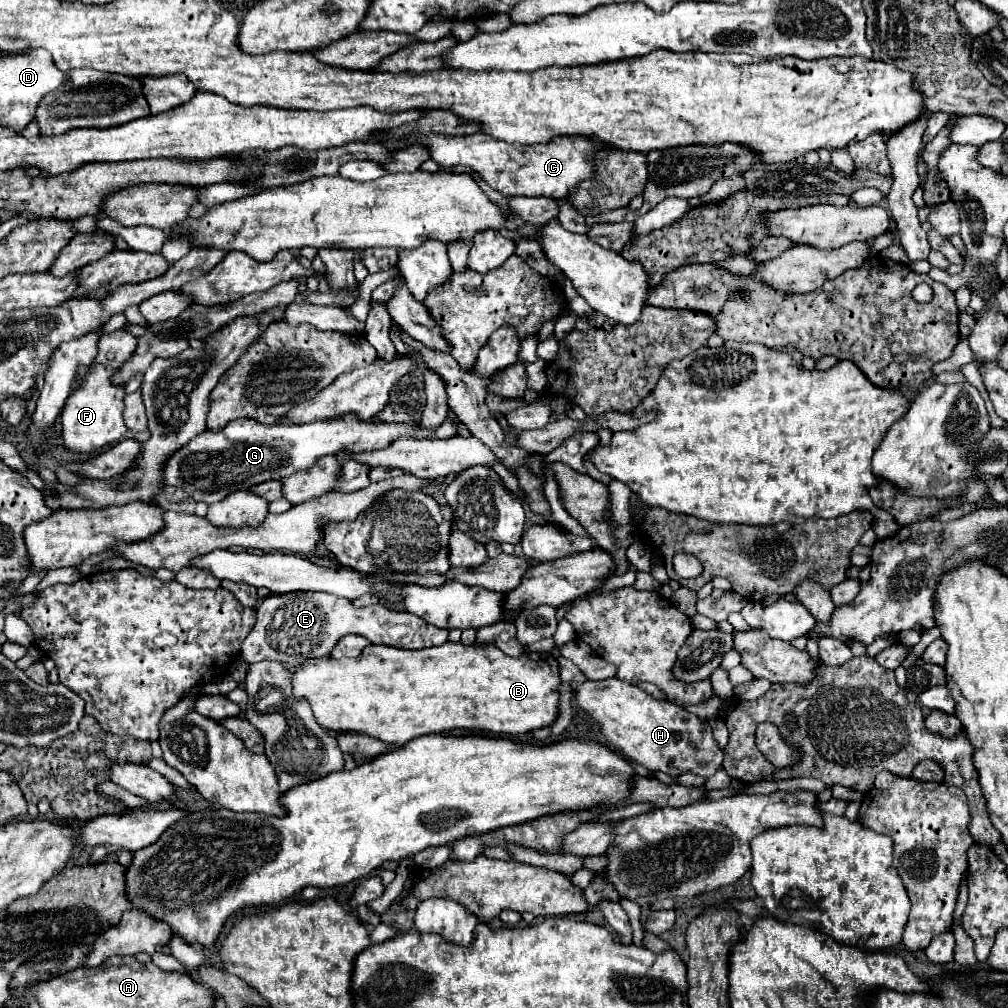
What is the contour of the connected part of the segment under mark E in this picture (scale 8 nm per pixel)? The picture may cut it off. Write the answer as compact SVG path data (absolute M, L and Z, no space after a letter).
M326 592L274 594L260 602L256 614L258 620L248 638L242 642L242 660L246 662L276 660L284 666L300 666L310 658L328 658L330 650L346 634L360 634L372 644L408 650L440 646L448 640L448 632L432 628L432 624L424 624L424 620L404 610L392 610L384 604L356 608L350 600Z

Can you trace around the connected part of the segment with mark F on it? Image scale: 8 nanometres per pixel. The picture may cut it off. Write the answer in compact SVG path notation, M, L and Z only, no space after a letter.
M90 366L90 372L86 374L86 380L80 390L72 392L66 400L66 406L62 410L62 440L64 446L74 454L96 454L108 446L114 446L122 440L126 434L126 424L122 418L124 408L124 388L118 388L110 382L110 376L116 370L106 366Z

